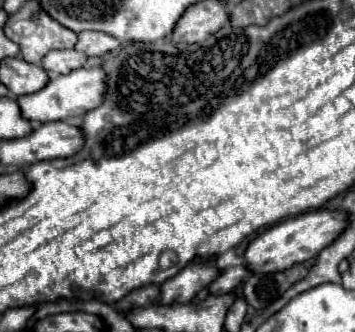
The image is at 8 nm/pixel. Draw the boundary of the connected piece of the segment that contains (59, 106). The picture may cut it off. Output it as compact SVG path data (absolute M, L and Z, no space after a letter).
M99 68L91 70L73 70L67 76L55 76L47 82L45 88L33 94L25 94L17 98L17 104L21 108L21 116L31 122L55 122L55 120L67 120L71 116L83 116L85 112L97 108L101 104L101 94L105 92L105 74Z

